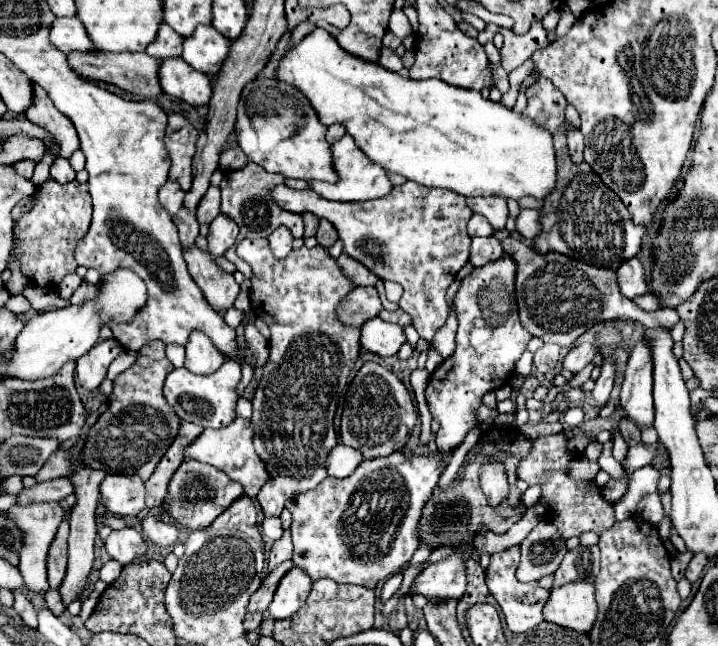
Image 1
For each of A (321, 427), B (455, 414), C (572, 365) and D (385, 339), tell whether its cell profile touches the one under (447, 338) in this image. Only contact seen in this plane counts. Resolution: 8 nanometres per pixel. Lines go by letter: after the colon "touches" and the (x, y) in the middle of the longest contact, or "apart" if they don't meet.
A: apart
B: touches (454, 334)
C: apart
D: apart

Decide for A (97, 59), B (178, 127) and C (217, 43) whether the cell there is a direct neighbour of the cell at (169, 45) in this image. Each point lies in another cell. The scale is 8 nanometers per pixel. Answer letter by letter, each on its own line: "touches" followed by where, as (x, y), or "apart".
A: touches (152, 56)
B: apart
C: touches (180, 46)

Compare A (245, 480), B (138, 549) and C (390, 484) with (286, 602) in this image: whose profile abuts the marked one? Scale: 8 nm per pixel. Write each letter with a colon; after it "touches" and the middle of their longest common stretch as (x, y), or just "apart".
A: apart
B: apart
C: touches (305, 572)

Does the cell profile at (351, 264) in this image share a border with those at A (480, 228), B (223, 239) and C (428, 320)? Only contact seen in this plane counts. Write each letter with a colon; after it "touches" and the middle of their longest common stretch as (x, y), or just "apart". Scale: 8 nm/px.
A: apart
B: apart
C: touches (361, 264)

